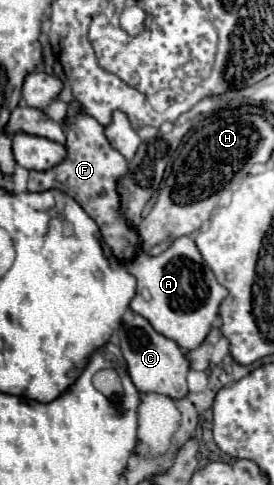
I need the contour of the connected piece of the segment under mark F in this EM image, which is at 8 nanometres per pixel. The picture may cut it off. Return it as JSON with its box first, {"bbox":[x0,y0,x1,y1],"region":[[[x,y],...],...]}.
{"bbox":[29,104,141,262],"region":[[[69,104],[67,122],[69,122],[69,128],[65,130],[67,158],[51,170],[45,170],[45,172],[31,170],[29,172],[29,192],[45,192],[45,190],[55,188],[55,190],[69,194],[97,222],[101,236],[103,236],[105,244],[113,250],[113,254],[119,260],[129,262],[129,260],[133,260],[133,256],[137,256],[141,242],[139,242],[135,228],[129,228],[129,224],[121,212],[121,202],[117,196],[117,182],[121,180],[121,176],[125,176],[127,160],[131,160],[135,156],[135,152],[141,144],[141,138],[137,136],[137,132],[133,130],[133,126],[129,124],[129,120],[123,112],[115,112],[113,122],[107,128],[103,128],[97,120],[83,114],[79,104]]]}

